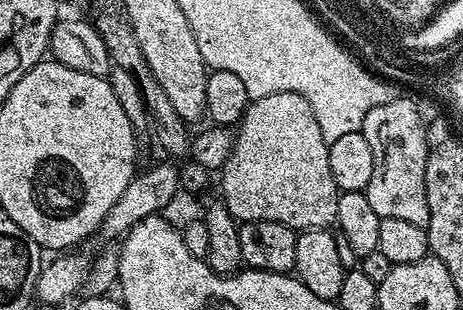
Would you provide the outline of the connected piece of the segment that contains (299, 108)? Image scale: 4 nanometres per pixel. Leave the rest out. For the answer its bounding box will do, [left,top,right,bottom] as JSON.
[219,92,339,230]

